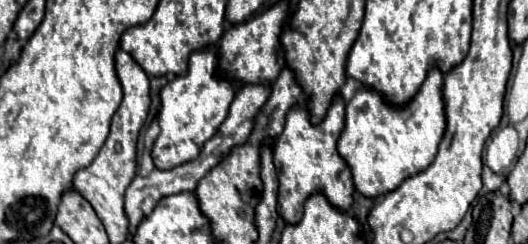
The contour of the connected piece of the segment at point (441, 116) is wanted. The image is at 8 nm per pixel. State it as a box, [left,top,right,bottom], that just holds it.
[337,68,445,198]

